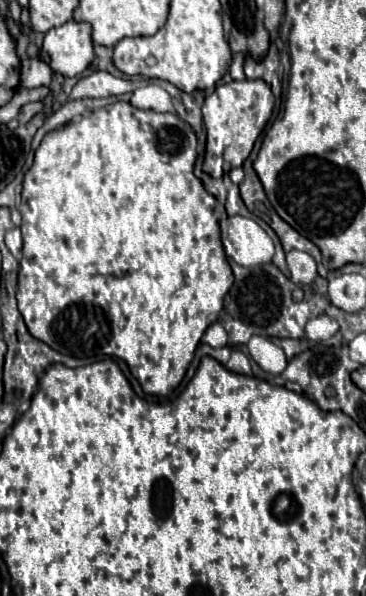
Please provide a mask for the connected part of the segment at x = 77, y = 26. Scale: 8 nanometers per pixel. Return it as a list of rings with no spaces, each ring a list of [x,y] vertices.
[[[67,21],[59,27],[53,27],[45,33],[43,55],[55,73],[63,77],[75,77],[83,73],[93,61],[93,43],[91,43],[91,25]]]

